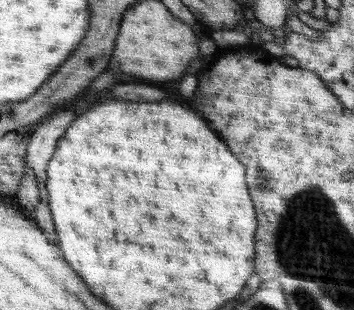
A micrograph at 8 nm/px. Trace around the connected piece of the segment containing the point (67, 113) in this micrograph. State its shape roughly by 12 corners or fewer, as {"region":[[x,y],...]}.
{"region":[[59,107],[30,136],[24,160],[35,173],[39,199],[49,203],[47,163],[76,117]]}

